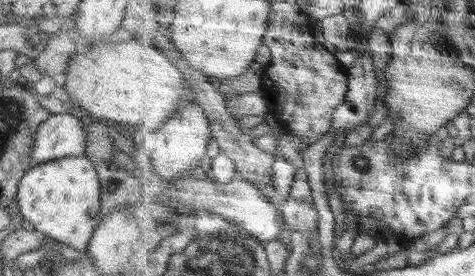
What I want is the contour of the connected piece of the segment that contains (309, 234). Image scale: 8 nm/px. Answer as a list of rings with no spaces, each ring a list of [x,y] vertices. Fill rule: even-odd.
[[[289,198],[282,200],[282,208],[286,214],[291,231],[300,230],[304,233],[308,242],[319,230],[319,210],[314,207],[312,200],[297,202],[296,199]]]

